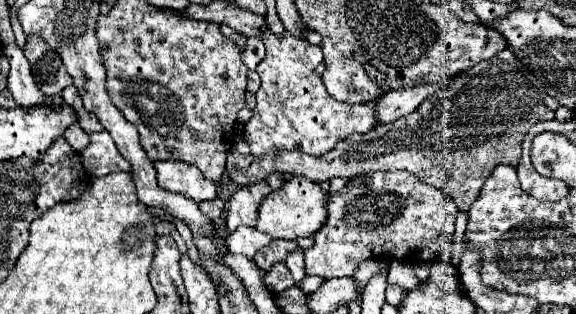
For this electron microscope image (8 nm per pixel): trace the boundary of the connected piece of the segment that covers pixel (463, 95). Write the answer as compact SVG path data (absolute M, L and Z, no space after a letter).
M504 49L496 53L492 59L482 61L472 69L468 69L464 75L456 77L452 87L442 87L436 95L424 99L424 103L410 115L400 117L392 123L378 125L374 127L374 131L366 135L360 135L360 133L348 135L346 139L338 141L334 149L330 149L320 157L312 157L302 151L286 151L286 149L278 149L266 155L252 155L252 153L242 155L240 151L234 149L228 153L226 173L234 183L250 185L260 179L266 179L272 171L286 173L286 175L300 175L314 183L322 183L322 181L330 181L332 177L350 179L376 169L384 169L384 171L406 169L412 175L416 175L420 181L440 189L448 199L456 203L460 211L468 211L470 205L476 201L480 187L484 185L488 175L492 175L496 165L506 163L516 167L522 155L522 139L530 131L530 127L536 125L538 121L554 119L554 111L546 107L544 99L546 99L546 91L542 81L532 71L522 71L520 59L516 59L516 55L510 49Z

